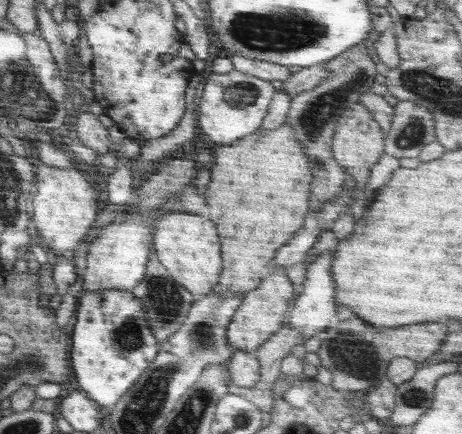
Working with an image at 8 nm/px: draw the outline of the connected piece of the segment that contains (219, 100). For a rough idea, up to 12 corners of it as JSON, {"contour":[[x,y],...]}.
{"contour":[[232,69],[212,73],[197,132],[211,148],[254,134],[279,89]]}

